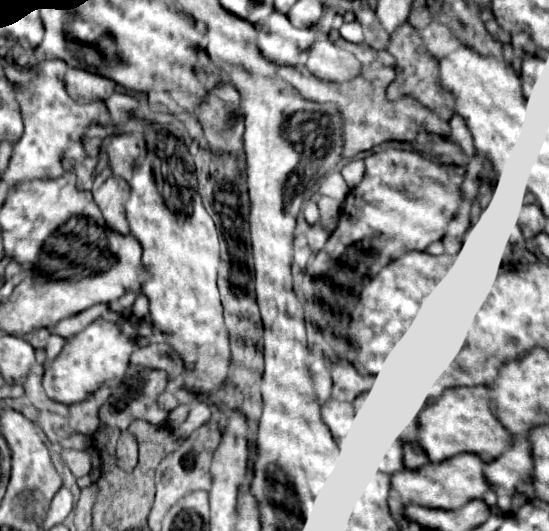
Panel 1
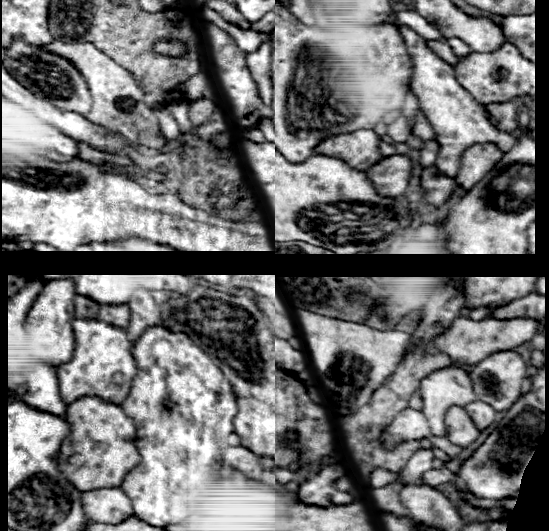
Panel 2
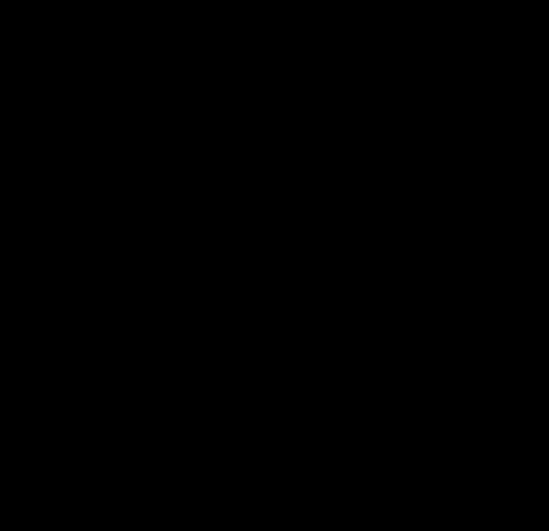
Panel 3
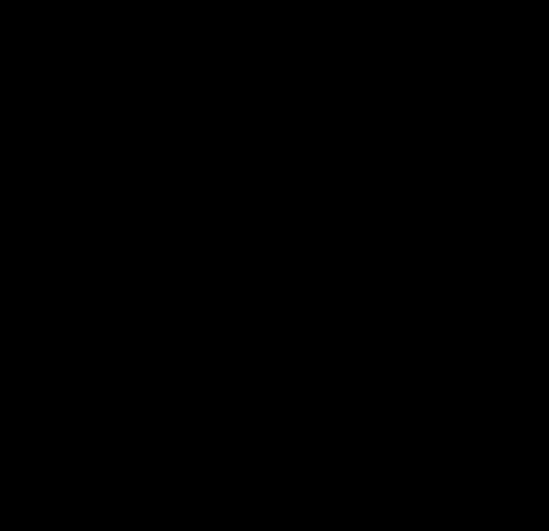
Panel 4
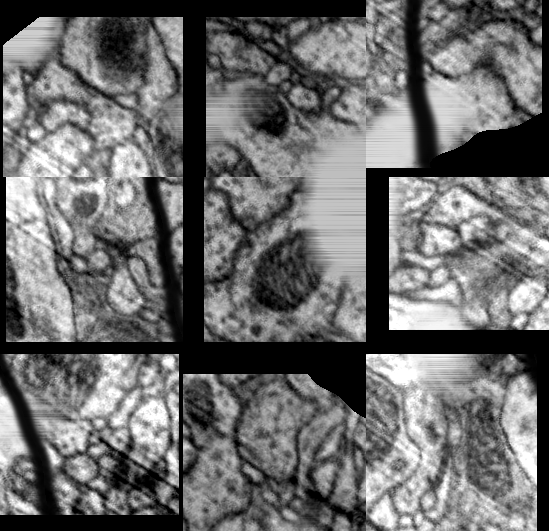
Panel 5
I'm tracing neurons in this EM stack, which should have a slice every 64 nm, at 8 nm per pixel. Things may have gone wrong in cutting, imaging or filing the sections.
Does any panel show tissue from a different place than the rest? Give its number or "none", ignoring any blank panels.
none

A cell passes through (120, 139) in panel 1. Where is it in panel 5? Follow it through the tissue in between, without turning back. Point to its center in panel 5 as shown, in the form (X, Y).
(81, 468)

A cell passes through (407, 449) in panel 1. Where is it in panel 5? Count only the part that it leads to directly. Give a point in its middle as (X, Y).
(98, 161)

